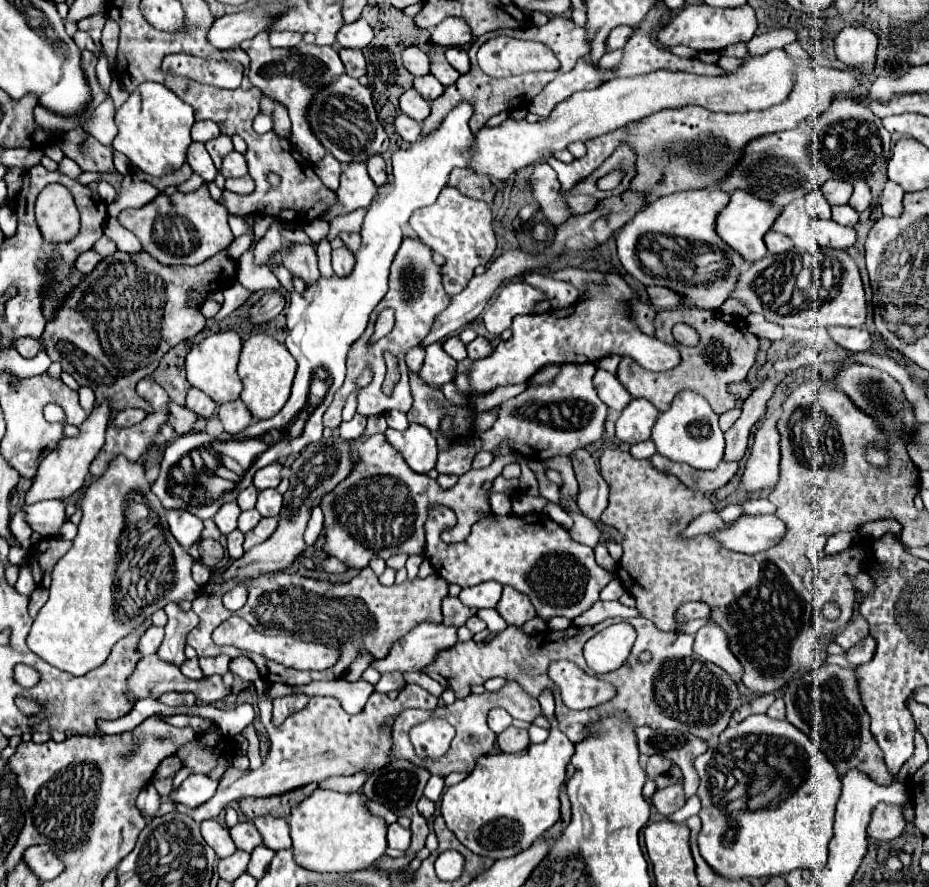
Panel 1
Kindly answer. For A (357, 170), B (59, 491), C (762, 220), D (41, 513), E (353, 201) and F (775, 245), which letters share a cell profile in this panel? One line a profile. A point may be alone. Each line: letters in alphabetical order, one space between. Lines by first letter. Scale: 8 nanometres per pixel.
A E
B
C
D
F

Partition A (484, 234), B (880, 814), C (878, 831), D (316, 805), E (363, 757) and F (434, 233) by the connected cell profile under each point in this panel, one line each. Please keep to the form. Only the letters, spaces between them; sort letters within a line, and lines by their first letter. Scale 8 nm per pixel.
A F
B C
D
E

